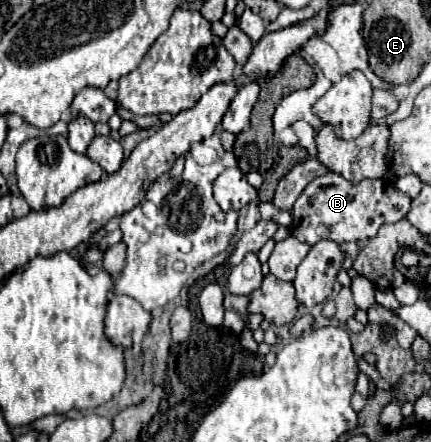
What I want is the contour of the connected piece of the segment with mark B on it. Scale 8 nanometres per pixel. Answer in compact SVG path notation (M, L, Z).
M327 173L315 177L295 201L291 211L291 235L301 243L315 245L323 239L331 239L335 243L345 241L365 241L377 235L377 229L385 223L397 223L405 217L411 207L411 199L403 193L397 193L391 179L365 179L357 185L337 177L335 173Z

